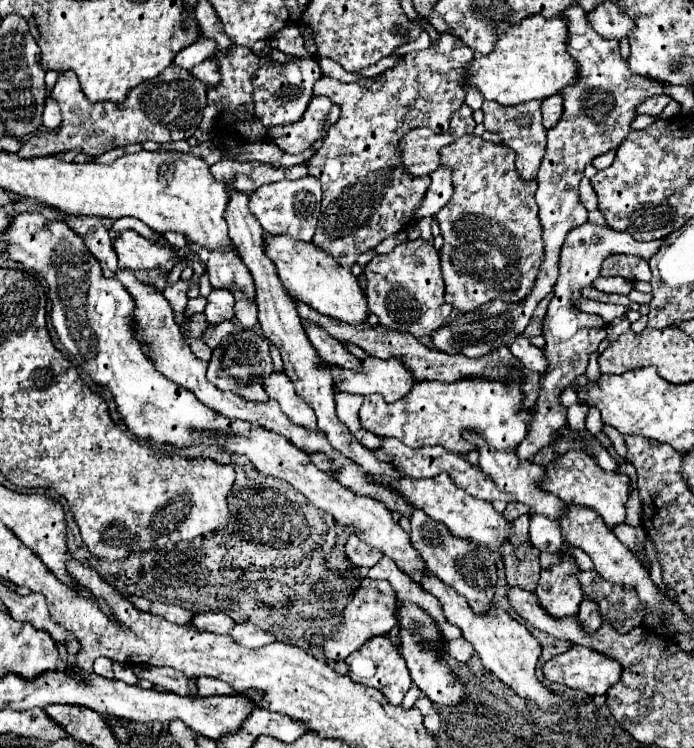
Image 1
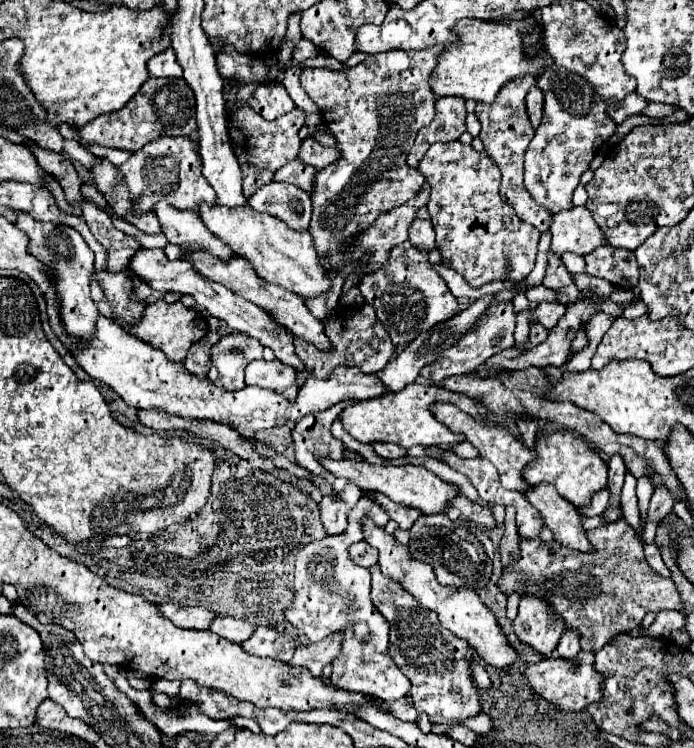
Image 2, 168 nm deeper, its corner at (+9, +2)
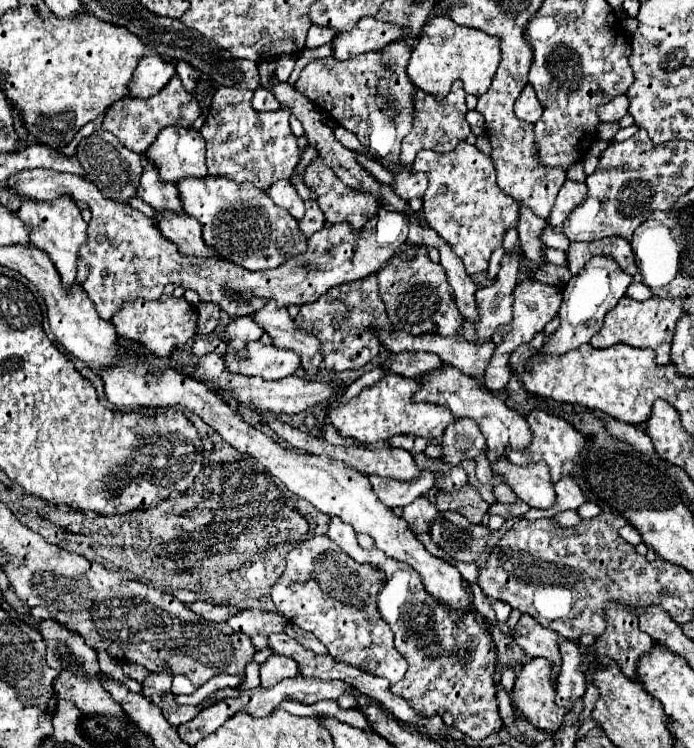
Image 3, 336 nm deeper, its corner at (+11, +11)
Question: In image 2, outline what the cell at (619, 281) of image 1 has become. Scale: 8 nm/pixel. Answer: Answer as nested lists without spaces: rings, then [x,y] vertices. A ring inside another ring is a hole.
[[[563,254],[561,262],[565,264],[565,268],[567,268],[571,274],[581,274],[581,272],[585,272],[585,260],[583,260],[583,256]]]

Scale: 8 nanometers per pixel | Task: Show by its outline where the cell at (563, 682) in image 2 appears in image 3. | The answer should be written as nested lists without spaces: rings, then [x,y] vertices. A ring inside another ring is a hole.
[[[533,657],[529,663],[525,663],[519,673],[517,673],[517,681],[515,681],[515,687],[513,687],[513,705],[515,709],[527,717],[535,727],[539,729],[547,729],[547,731],[555,731],[559,729],[559,725],[563,723],[565,715],[569,713],[569,709],[565,707],[559,707],[555,703],[557,699],[557,689],[551,681],[551,673],[553,673],[553,663],[543,659],[543,657]]]

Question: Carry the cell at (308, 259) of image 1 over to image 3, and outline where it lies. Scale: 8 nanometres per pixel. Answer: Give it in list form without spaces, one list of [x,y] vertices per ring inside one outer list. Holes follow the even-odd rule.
[[[209,175],[205,179],[185,177],[177,183],[177,189],[181,193],[185,213],[195,217],[201,223],[205,241],[209,241],[209,245],[213,245],[221,253],[221,257],[225,257],[227,261],[233,261],[235,265],[241,265],[249,271],[263,271],[263,269],[275,269],[275,267],[283,265],[289,257],[305,253],[307,237],[297,227],[297,219],[293,219],[287,211],[283,211],[279,205],[275,205],[267,197],[267,193],[259,191],[255,185],[249,185],[249,183],[237,185],[235,181]]]

